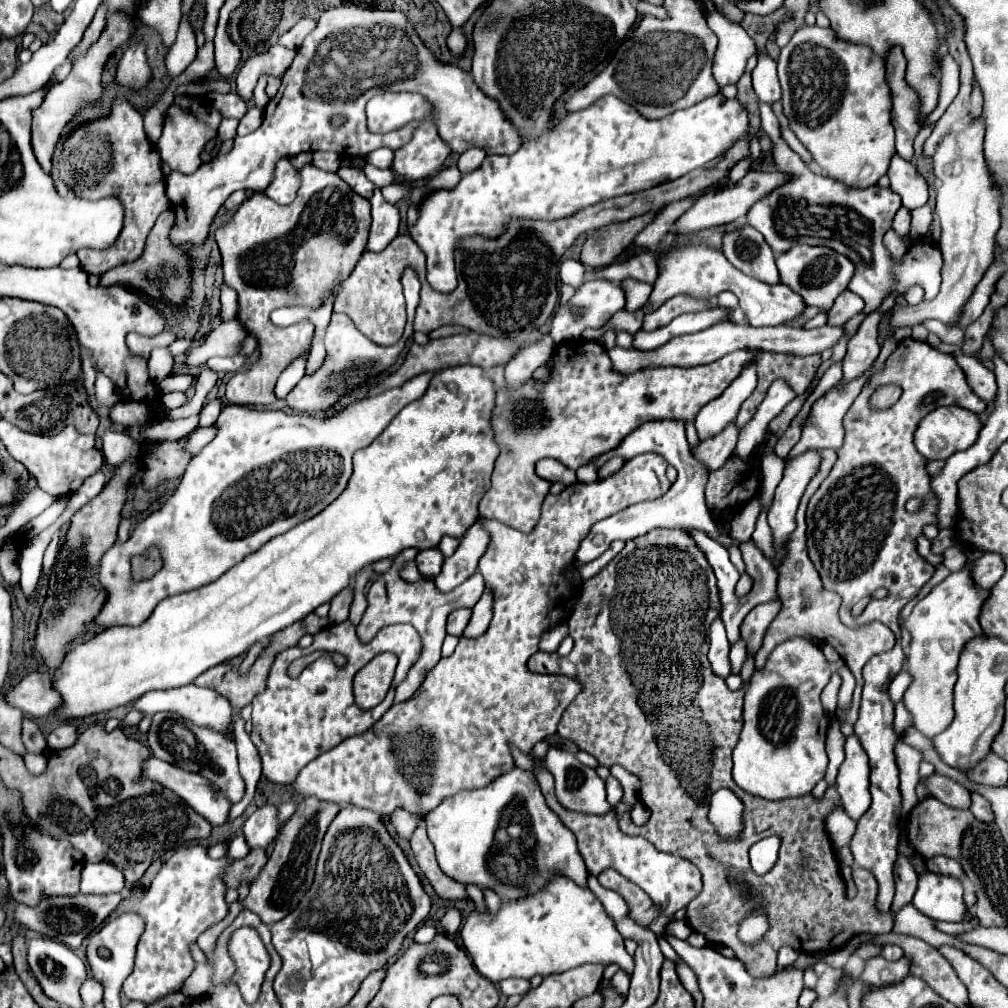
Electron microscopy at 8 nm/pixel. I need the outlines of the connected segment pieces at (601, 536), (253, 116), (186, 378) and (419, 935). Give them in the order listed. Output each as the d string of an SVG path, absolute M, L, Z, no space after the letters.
M646 422L644 426L640 426L632 434L628 434L628 438L624 438L624 442L616 450L610 450L610 452L602 454L600 458L592 460L592 462L594 462L596 468L600 468L604 462L608 462L614 456L630 460L630 458L634 458L638 454L644 454L644 452L656 452L656 454L664 456L678 470L678 480L674 482L674 488L670 488L668 494L664 494L658 500L640 502L636 506L630 506L628 510L622 510L620 514L614 514L614 516L610 516L606 520L596 522L592 526L590 534L582 540L578 552L576 552L576 560L574 560L576 568L596 560L602 552L606 552L610 548L610 544L614 540L624 540L624 542L626 540L634 540L638 536L644 536L652 528L688 528L688 526L698 526L710 538L716 538L722 546L726 546L726 548L730 546L730 536L718 532L716 522L714 522L714 518L712 518L712 514L710 514L710 510L706 506L704 488L706 488L706 482L708 482L710 470L704 466L704 462L694 458L692 452L688 452L684 426L680 426L680 422Z
M250 108L250 112L240 120L238 136L246 136L246 134L250 134L250 132L252 132L252 130L256 130L260 124L262 124L262 112L260 112L260 110Z
M172 374L172 376L168 376L166 380L162 380L162 382L158 384L158 388L160 388L162 394L166 394L166 392L176 392L176 390L186 392L186 390L190 388L192 380L194 380L194 376L190 376L190 374Z
M424 924L416 931L414 940L422 944L429 943L434 939L437 933L438 931L433 925Z

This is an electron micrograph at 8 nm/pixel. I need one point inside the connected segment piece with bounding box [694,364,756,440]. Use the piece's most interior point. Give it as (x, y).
(713, 418)

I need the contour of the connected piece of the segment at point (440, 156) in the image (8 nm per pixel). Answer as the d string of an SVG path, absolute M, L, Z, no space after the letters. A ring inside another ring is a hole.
M429 112L423 121L420 128L414 130L412 142L400 148L392 162L392 170L406 182L418 182L430 178L440 170L446 156L450 154Z

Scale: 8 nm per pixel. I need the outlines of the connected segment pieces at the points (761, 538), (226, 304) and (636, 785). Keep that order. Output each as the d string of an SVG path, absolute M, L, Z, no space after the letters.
M762 508L762 512L760 512L760 516L758 516L758 522L756 522L756 530L754 530L754 534L752 534L752 540L764 550L764 554L766 554L766 558L768 560L772 560L772 536L770 536L770 526L768 526L768 522L766 522L766 508Z
M226 282L220 284L220 302L222 302L222 320L230 320L230 318L236 318L236 312L238 312L238 298L236 298L236 290L230 288Z
M612 766L612 776L620 780L622 788L624 788L624 796L622 802L628 806L634 806L638 802L638 792L640 792L640 778L630 774L628 770L624 770L622 766Z

